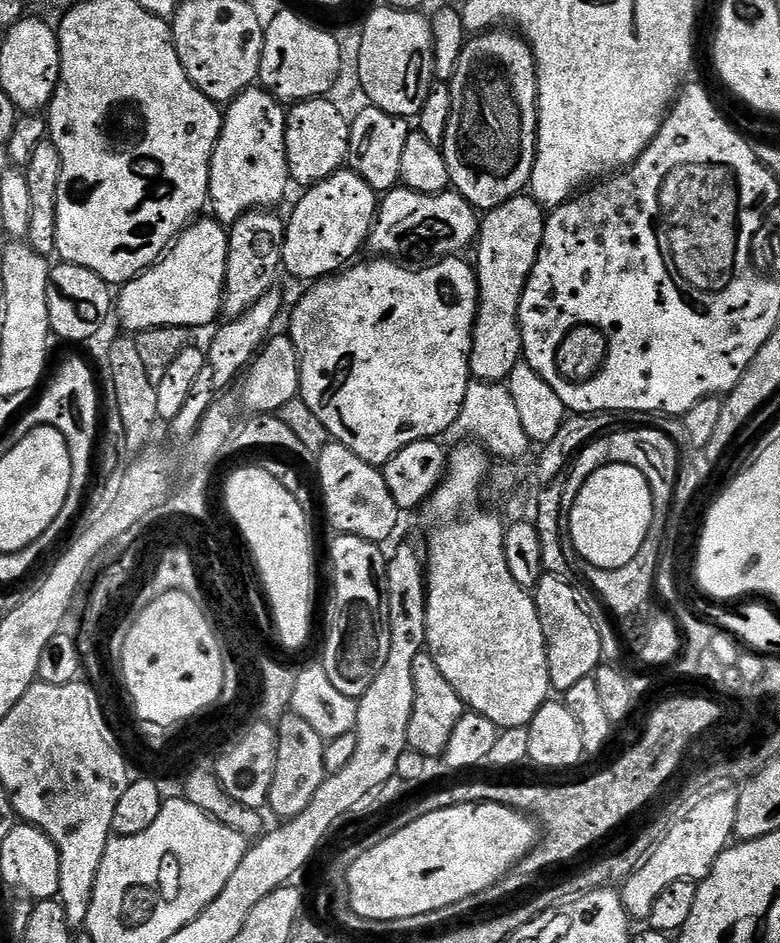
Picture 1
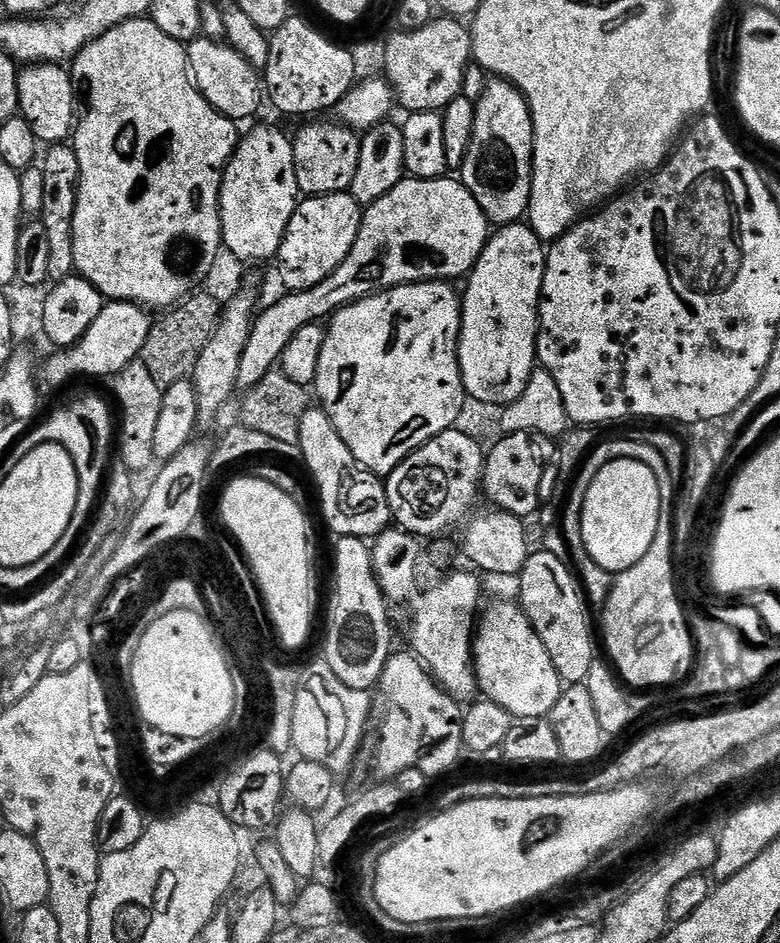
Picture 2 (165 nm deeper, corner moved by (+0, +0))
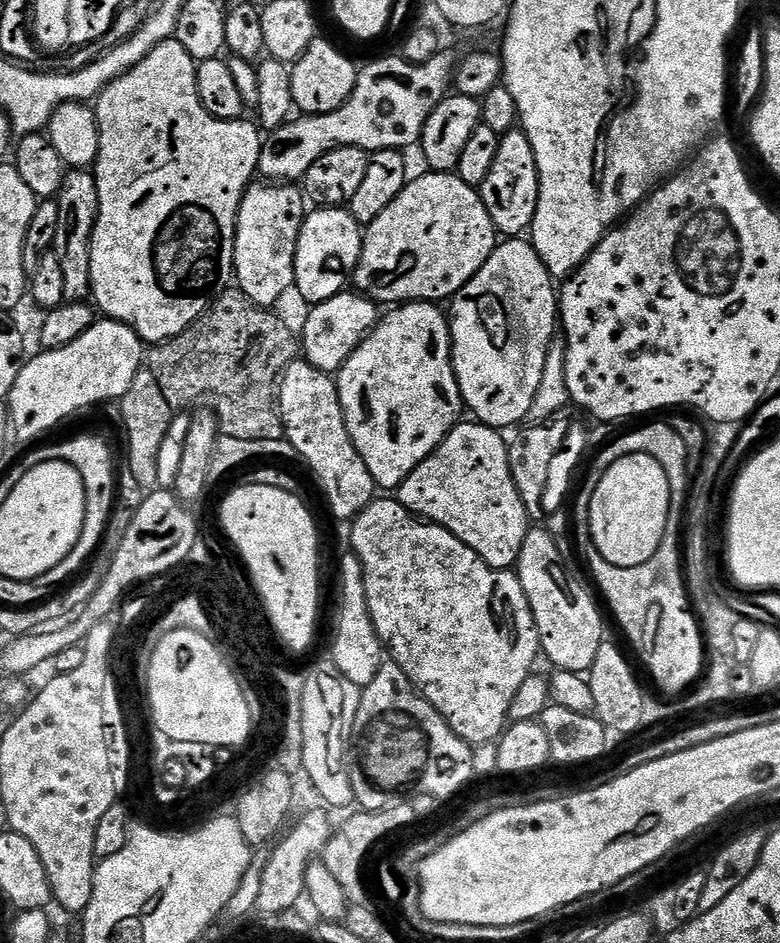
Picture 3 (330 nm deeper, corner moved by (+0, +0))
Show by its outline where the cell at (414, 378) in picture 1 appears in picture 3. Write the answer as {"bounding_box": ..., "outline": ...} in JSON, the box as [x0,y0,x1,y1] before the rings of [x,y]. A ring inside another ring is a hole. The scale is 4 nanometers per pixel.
{"bounding_box":[335,302,462,490],"outline":[[[405,302],[393,307],[391,310],[385,311],[388,313],[385,316],[383,313],[379,317],[378,323],[372,329],[371,334],[358,346],[358,350],[354,350],[354,354],[350,354],[350,358],[342,365],[338,375],[335,377],[338,398],[344,411],[346,430],[350,434],[350,438],[354,442],[358,454],[366,462],[366,470],[370,470],[376,487],[380,490],[384,490],[384,488],[399,489],[401,482],[448,437],[449,432],[456,427],[458,421],[461,419],[462,401],[460,398],[460,387],[452,369],[452,329],[450,327],[450,320],[445,313],[443,316],[436,308],[439,307],[432,302]]]}

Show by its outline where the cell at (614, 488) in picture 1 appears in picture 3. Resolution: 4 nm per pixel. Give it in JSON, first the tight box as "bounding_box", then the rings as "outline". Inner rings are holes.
{"bounding_box":[588,454,670,568],"outline":[[[630,454],[626,458],[616,460],[614,466],[606,470],[602,482],[598,482],[598,490],[594,490],[594,498],[588,504],[588,521],[592,531],[592,544],[614,566],[633,568],[642,566],[642,562],[656,553],[664,537],[670,514],[670,482],[666,482],[666,470],[654,462],[646,454]]]}

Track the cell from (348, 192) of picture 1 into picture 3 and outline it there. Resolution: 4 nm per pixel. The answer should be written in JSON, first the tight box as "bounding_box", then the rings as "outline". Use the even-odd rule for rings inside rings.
{"bounding_box":[294,207,364,306],"outline":[[[317,207],[312,211],[305,215],[304,225],[298,234],[294,262],[294,292],[295,295],[300,295],[308,306],[326,302],[349,287],[364,245],[362,225],[354,219],[347,207]]]}

